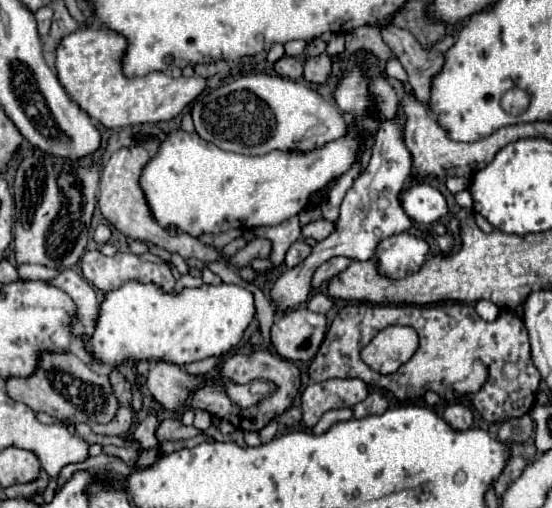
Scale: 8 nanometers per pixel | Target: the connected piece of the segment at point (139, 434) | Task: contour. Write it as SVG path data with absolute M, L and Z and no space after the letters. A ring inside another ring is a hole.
M147 415L133 431L133 437L141 443L143 449L159 449L155 439L155 429L159 427L159 419L155 415Z

